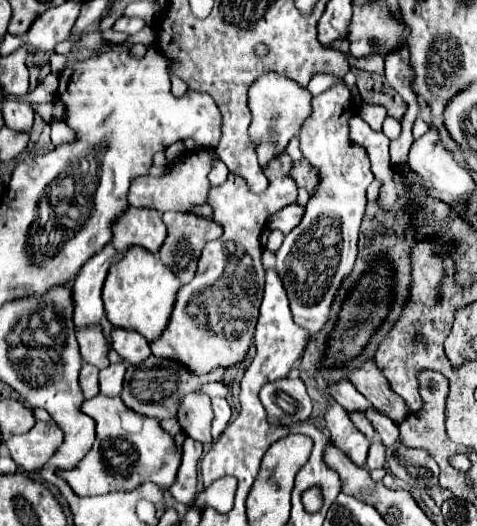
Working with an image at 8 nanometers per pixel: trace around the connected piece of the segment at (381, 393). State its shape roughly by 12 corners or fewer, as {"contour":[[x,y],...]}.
{"contour":[[373,361],[349,377],[371,407],[395,425],[409,417],[407,403],[391,389]]}

